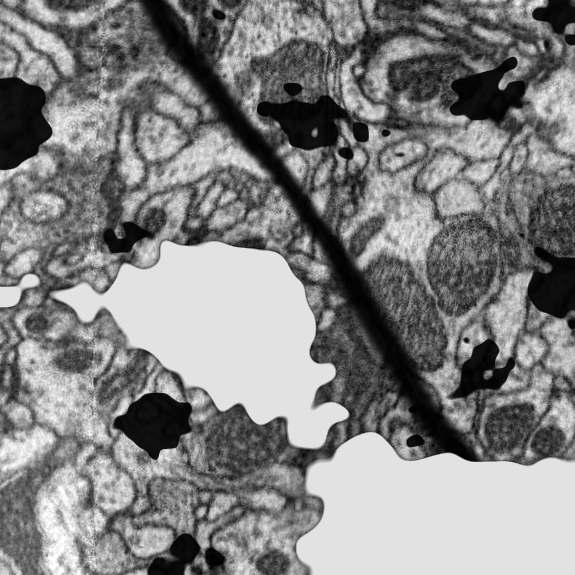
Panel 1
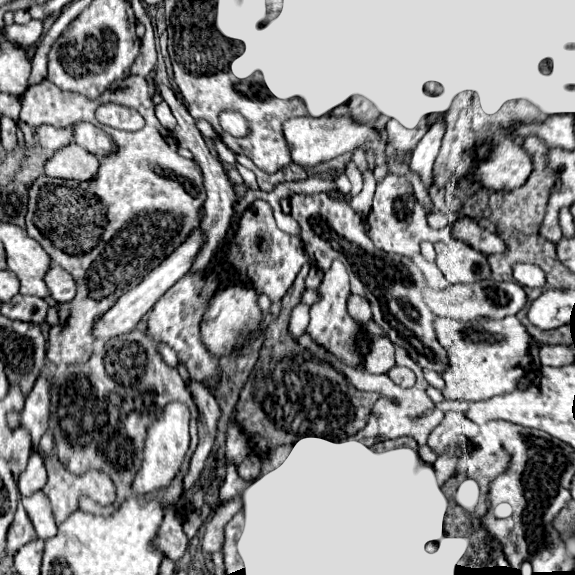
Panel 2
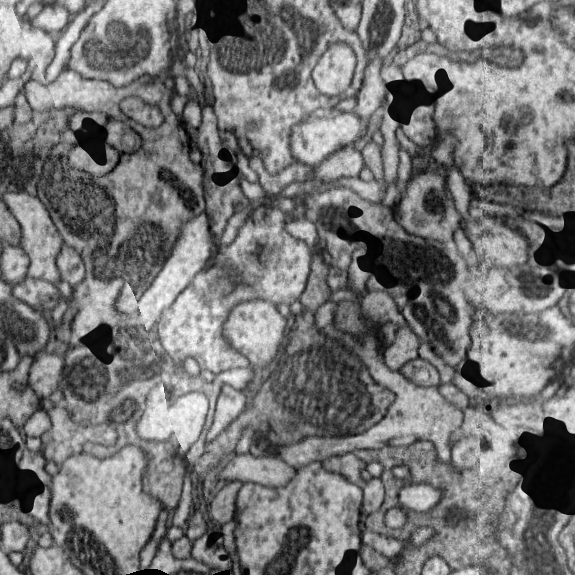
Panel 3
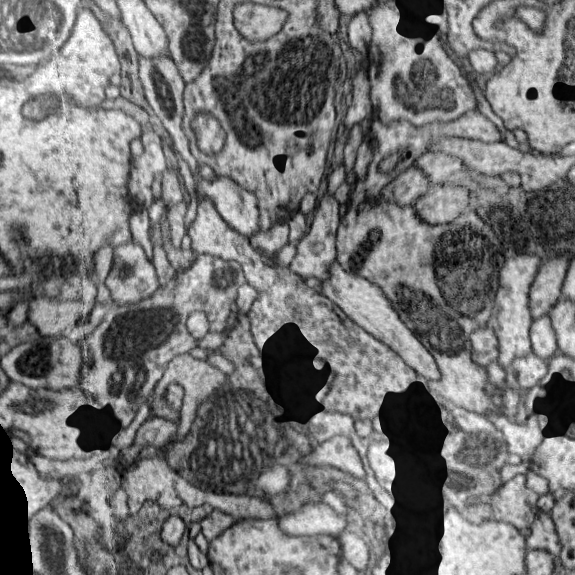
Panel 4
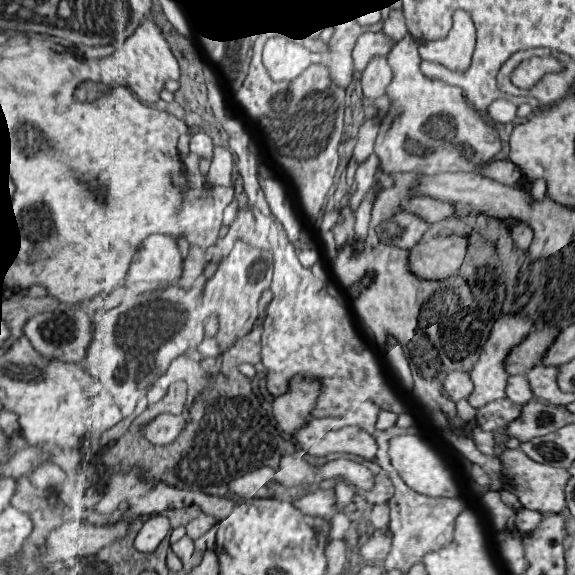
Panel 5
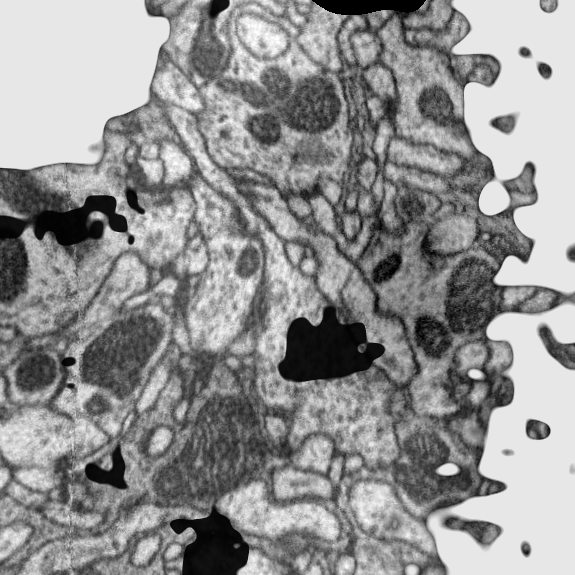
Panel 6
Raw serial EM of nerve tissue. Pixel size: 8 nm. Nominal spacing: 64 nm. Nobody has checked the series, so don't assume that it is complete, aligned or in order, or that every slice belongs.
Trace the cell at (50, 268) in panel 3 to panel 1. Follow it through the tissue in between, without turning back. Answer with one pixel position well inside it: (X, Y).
(506, 318)

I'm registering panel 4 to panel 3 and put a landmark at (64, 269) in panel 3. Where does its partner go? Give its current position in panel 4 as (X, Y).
(498, 344)

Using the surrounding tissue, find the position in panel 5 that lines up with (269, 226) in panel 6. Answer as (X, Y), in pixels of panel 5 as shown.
(286, 230)

